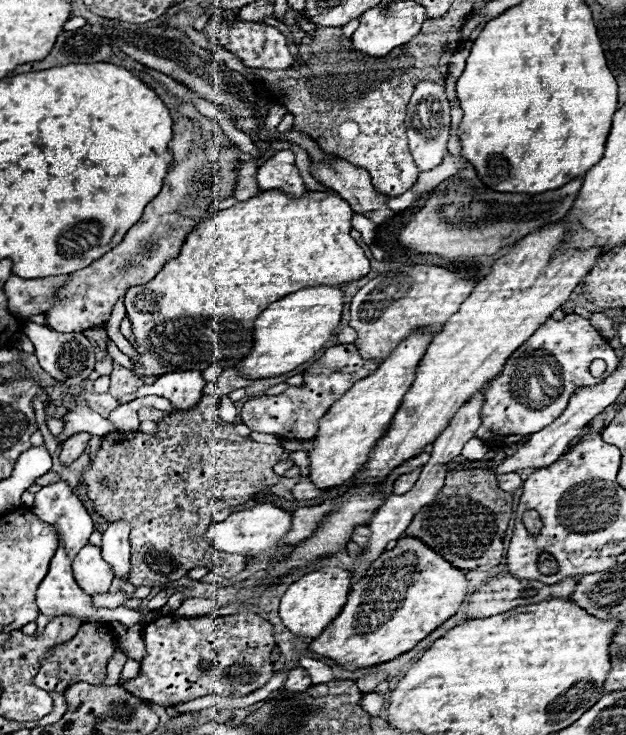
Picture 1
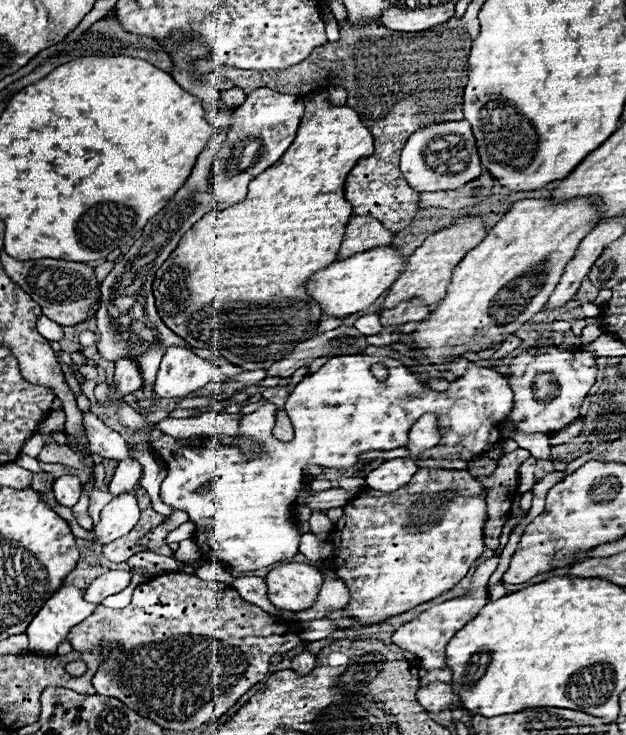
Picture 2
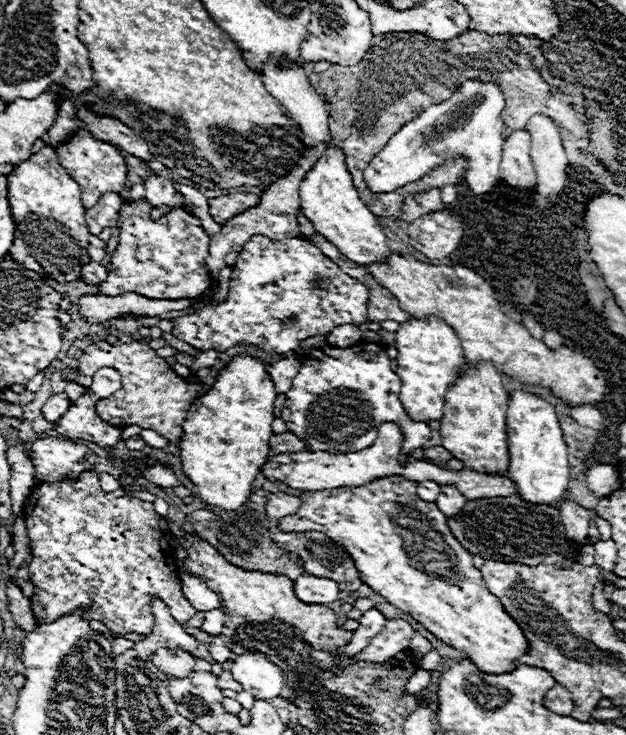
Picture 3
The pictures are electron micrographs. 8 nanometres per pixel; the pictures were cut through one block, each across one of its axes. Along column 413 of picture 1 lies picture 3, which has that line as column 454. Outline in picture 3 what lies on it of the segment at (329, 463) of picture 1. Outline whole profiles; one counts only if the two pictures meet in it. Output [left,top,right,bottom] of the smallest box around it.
[396,318,468,422]

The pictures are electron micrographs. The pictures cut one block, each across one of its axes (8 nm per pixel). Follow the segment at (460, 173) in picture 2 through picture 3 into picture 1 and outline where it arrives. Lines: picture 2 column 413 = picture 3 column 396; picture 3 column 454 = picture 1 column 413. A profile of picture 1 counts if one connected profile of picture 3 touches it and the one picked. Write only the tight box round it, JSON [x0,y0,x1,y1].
[406,80,450,172]

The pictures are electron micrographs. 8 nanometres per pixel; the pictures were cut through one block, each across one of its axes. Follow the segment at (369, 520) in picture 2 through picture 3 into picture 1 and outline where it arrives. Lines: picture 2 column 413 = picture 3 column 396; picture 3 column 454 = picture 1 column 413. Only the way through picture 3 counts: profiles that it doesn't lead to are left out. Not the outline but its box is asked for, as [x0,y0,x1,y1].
[308,538,466,672]

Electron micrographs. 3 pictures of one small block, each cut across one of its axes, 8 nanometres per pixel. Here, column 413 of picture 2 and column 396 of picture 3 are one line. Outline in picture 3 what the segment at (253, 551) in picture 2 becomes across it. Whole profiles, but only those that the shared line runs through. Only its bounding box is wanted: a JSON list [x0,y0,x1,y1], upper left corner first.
[282,342,430,454]

